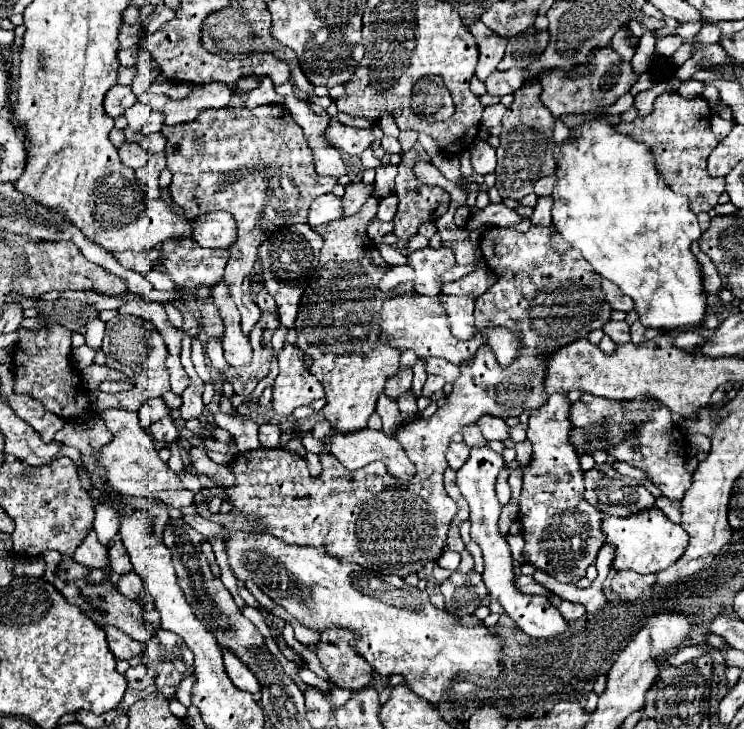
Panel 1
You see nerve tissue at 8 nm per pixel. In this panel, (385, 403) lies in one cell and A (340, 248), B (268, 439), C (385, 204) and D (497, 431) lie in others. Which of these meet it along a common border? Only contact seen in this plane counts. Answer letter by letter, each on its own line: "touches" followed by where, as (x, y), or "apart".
A: touches (377, 400)
B: apart
C: apart
D: apart

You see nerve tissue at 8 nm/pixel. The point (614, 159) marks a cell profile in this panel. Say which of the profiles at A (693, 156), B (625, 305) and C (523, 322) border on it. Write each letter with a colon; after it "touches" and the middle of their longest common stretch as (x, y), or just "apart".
A: touches (656, 169)
B: touches (619, 289)
C: touches (585, 260)

